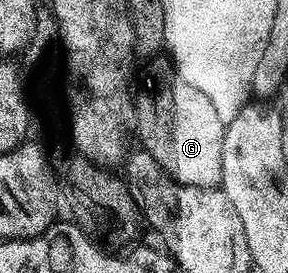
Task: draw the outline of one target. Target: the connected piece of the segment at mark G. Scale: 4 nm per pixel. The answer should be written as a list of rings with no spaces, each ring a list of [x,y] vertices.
[[[178,75],[159,81],[159,94],[135,114],[137,141],[174,181],[202,189],[218,189],[223,184],[223,144],[225,118],[213,107],[209,95],[201,95]]]

